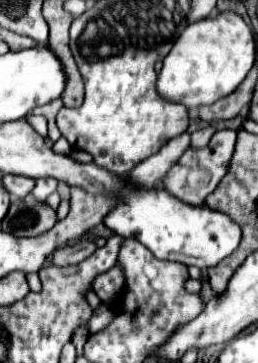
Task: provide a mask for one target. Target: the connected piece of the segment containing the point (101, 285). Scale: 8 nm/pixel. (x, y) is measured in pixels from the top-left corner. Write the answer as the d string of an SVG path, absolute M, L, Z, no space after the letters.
M113 266L109 272L97 276L93 280L93 290L97 292L97 296L101 298L101 302L113 302L119 292L123 290L123 272L119 270L119 266Z

